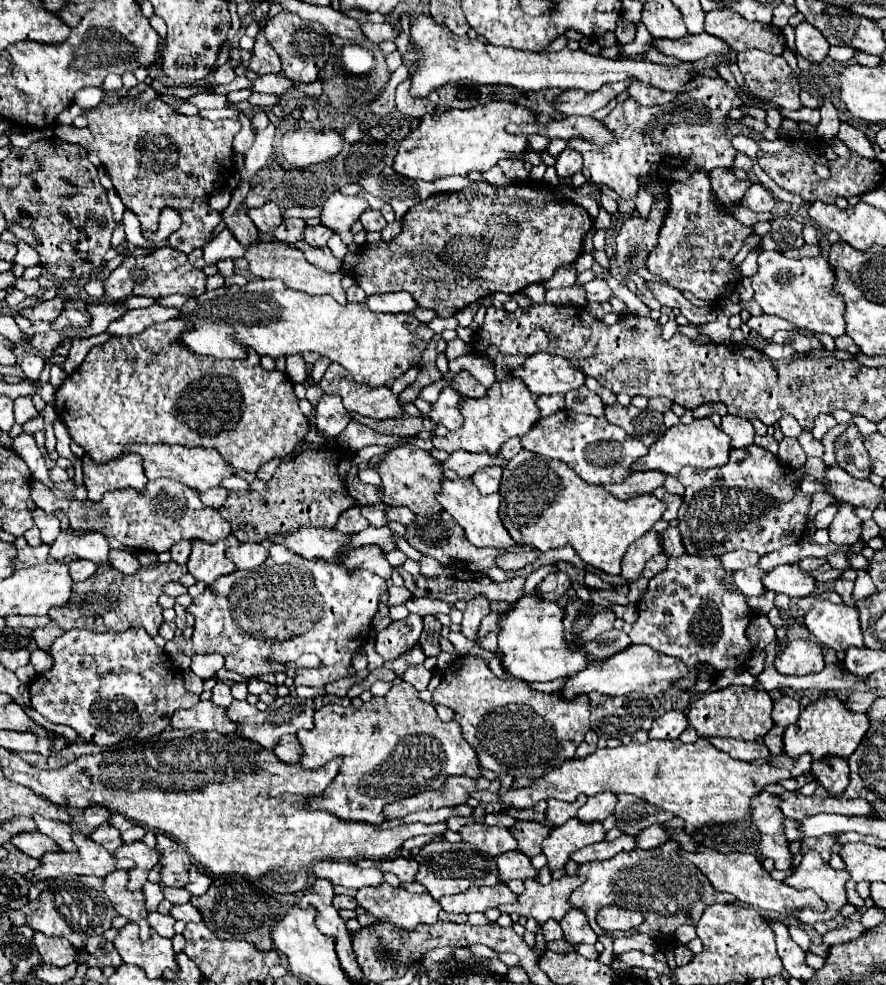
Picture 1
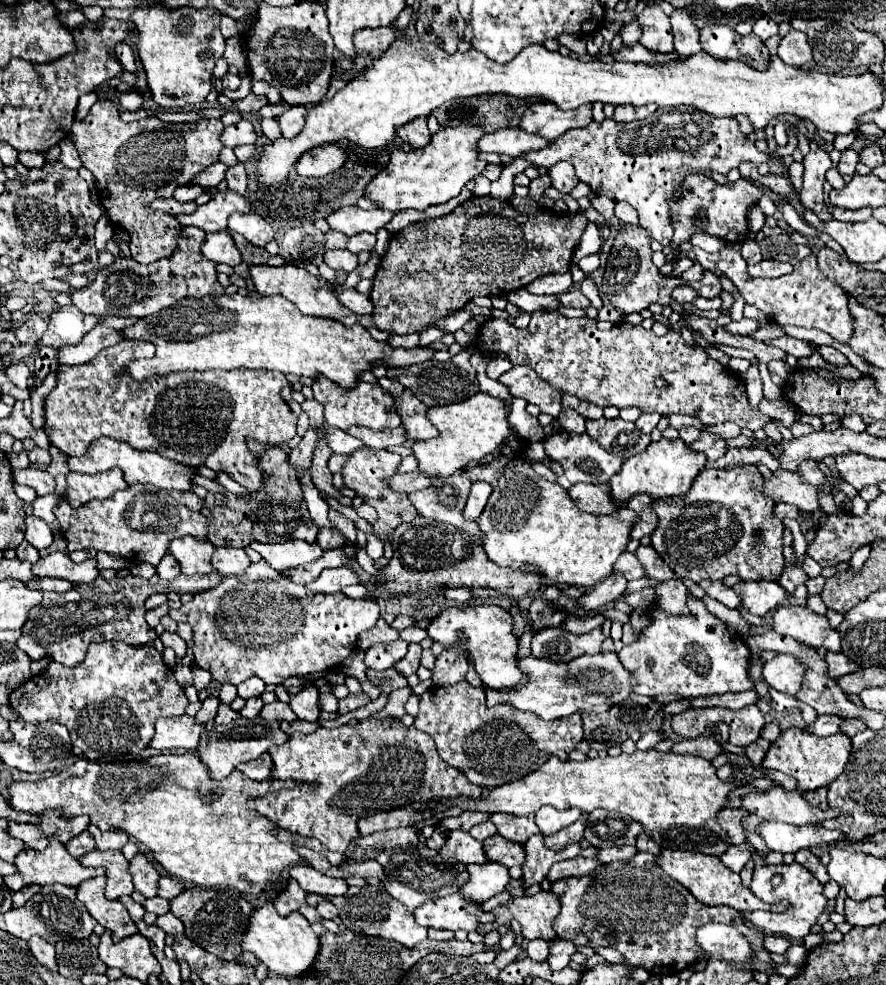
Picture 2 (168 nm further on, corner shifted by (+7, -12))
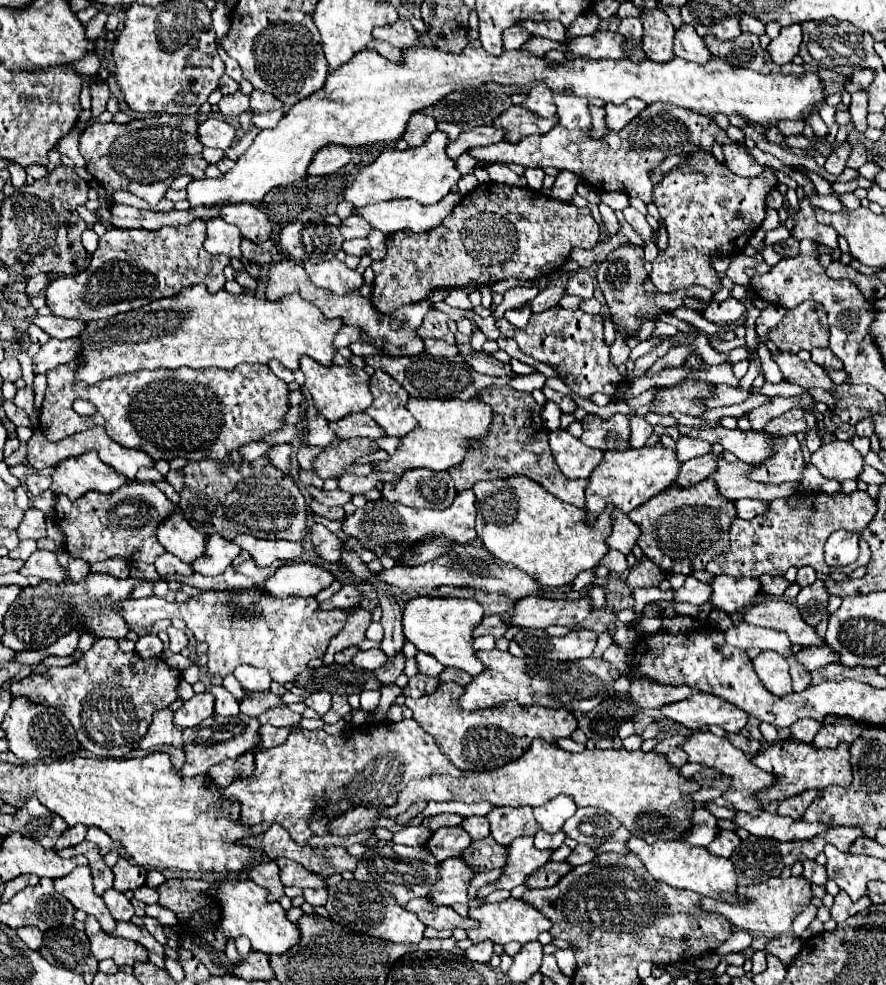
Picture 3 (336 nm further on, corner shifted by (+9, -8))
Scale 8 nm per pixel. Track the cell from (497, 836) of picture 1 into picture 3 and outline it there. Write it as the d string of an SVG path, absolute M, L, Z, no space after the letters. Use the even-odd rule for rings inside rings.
M461 825L459 827L441 827L427 841L427 849L441 863L443 859L449 859L449 857L461 857L463 851L469 847L469 843L471 843L471 837Z

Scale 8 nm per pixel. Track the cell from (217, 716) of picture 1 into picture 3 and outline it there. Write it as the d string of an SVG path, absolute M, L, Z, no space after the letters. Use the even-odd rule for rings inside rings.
M171 709L155 711L153 723L151 723L147 735L141 739L141 749L153 749L157 745L183 747L183 727L173 723Z

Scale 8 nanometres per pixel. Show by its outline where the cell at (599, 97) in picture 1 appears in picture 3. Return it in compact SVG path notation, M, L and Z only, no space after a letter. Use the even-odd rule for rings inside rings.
M511 105L505 113L501 113L493 121L495 127L503 127L507 131L507 141L511 141L511 143L517 143L527 135L549 133L557 123L559 123L557 117L543 119L543 117L527 111L525 107L515 107L515 105Z

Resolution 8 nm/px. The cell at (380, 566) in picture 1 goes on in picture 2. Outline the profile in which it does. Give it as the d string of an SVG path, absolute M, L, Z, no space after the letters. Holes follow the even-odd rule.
M337 567L337 569L323 569L321 575L307 585L307 591L313 593L339 593L349 585L359 583L359 577L351 567Z

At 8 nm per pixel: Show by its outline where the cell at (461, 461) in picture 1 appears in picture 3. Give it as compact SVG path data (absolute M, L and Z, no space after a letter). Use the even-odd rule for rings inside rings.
M375 471L371 475L359 477L359 475L345 475L343 479L339 479L339 489L351 493L351 495L359 495L359 493L367 493L371 489L377 489L379 483L391 483L397 477L393 473L383 473L383 471Z

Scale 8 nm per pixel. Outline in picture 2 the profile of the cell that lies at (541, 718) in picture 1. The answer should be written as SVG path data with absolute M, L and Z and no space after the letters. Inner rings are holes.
M465 679L449 687L433 687L419 695L415 727L433 737L443 761L459 769L481 787L499 787L525 777L545 763L551 755L565 761L583 739L581 715L543 721L533 713L517 711L511 705L487 709L485 693L471 687Z

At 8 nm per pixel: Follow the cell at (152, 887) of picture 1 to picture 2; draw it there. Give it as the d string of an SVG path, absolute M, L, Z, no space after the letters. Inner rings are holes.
M123 895L123 897L119 897L119 901L127 907L127 911L129 911L129 915L131 915L131 919L137 923L137 921L141 921L143 919L143 915L145 915L145 909L139 905L139 903L135 903L129 895Z

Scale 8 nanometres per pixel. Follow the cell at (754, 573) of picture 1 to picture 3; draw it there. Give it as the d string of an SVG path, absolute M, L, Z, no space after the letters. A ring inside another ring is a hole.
M689 575L685 579L685 585L677 591L675 601L687 601L687 603L697 603L697 605L711 601L711 583L703 583Z

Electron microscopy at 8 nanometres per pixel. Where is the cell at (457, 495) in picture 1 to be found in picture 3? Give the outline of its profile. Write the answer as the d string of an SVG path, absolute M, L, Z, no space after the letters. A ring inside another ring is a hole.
M411 469L399 481L387 483L381 493L391 503L417 509L447 509L457 497L449 471L431 469Z

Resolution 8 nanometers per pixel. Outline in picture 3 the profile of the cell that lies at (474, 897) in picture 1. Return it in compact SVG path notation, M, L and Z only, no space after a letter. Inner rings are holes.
M427 897L421 899L411 899L405 909L417 913L417 917L433 929L455 929L460 927L465 930L478 927L478 922L469 917L463 918L455 909L445 907L445 905L437 905Z

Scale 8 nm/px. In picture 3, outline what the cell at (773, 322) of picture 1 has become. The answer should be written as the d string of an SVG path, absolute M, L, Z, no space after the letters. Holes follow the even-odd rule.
M729 297L727 301L723 301L723 303L719 303L719 305L717 305L717 303L711 303L711 305L705 309L703 317L705 317L707 321L719 325L719 327L729 327L729 325L733 325L737 319L741 319L743 313L745 313L745 307L743 307L735 297Z

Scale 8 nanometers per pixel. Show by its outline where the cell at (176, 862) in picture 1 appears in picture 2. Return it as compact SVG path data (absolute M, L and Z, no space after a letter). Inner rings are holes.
M135 855L129 861L129 871L133 875L133 885L135 891L139 891L143 897L155 897L157 895L157 881L159 881L159 873L153 867L153 863L147 861L145 855Z

